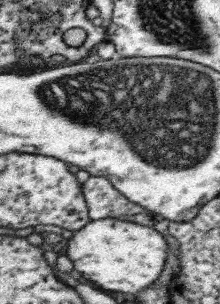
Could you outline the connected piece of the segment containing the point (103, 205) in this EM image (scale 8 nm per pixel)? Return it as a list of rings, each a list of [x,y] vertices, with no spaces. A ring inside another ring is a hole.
[[[90,176],[83,185],[92,220],[135,216],[135,214],[143,214],[143,212],[155,217],[155,214],[147,211],[144,206],[128,200],[114,188],[114,184],[108,178]]]

